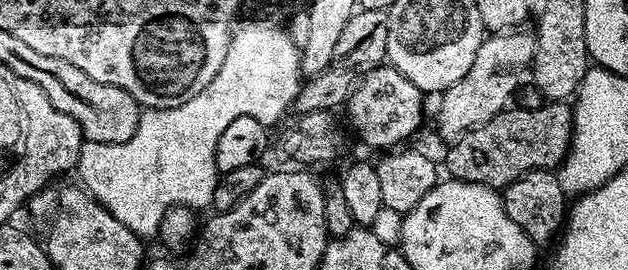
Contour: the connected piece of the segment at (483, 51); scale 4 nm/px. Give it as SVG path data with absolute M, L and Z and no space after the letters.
M495 30L484 35L477 50L477 58L473 58L473 66L469 66L465 78L461 78L461 82L453 82L453 86L449 86L438 97L440 138L454 142L469 130L489 122L489 118L498 112L504 111L512 103L511 95L514 94L519 79L530 69L534 58L534 31Z

